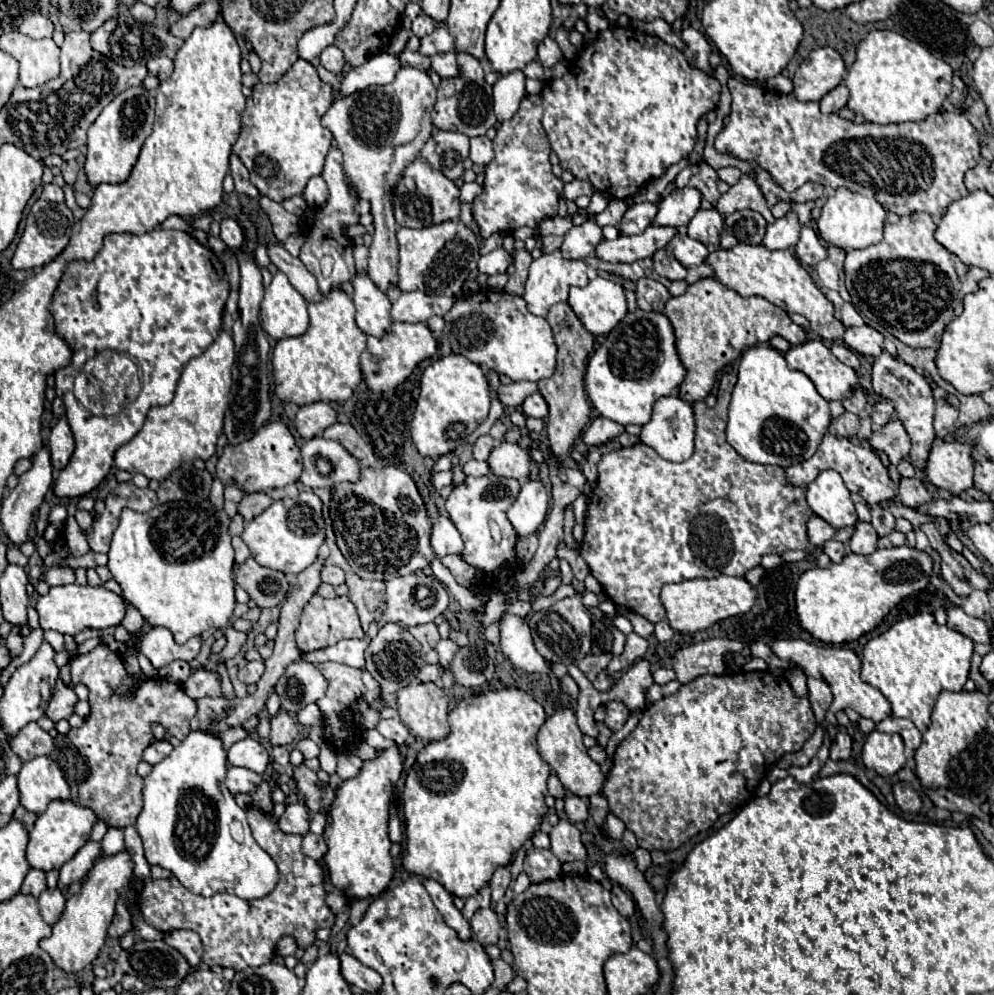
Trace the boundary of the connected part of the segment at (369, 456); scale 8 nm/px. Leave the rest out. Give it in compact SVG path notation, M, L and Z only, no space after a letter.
M334 423L322 433L322 437L332 439L332 441L340 441L340 445L360 463L360 467L376 467L378 465L372 445L366 443L352 425Z

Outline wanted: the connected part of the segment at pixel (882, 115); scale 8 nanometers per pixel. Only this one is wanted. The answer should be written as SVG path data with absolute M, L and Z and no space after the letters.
M872 29L856 49L856 61L848 69L844 83L848 81L848 109L856 115L862 115L870 123L906 123L916 121L922 123L928 115L934 115L942 109L942 101L952 93L952 69L942 59L934 57L930 51L926 51L920 43L908 41L900 33L888 31L888 29Z

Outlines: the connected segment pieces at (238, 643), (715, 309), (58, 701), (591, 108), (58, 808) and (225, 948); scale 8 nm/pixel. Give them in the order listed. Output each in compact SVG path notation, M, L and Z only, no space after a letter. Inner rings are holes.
M228 627L228 629L224 631L224 635L226 635L226 641L228 641L228 643L226 643L226 647L224 647L220 653L210 655L210 661L212 661L212 663L224 663L224 661L236 657L238 651L240 651L240 647L242 647L244 641L246 641L246 633L240 633L240 631L236 631L236 629L232 629L232 627Z
M714 277L698 279L684 295L670 297L662 313L672 323L678 357L686 369L686 377L680 385L680 399L686 399L688 403L706 399L716 383L716 373L748 347L764 345L774 335L784 337L792 345L806 341L804 329L794 325L784 309L772 305L764 297L740 297L734 289L722 285Z
M58 679L58 685L56 685L56 691L52 695L52 699L48 701L48 707L46 707L46 717L50 717L54 723L62 721L62 719L68 719L72 713L74 713L74 703L78 701L74 689L66 687L60 679Z
M610 27L608 31L602 31L594 39L592 47L584 45L584 49L578 53L574 65L570 67L570 71L562 79L552 79L544 85L542 99L544 99L544 129L548 133L548 139L550 139L554 153L560 159L560 167L564 171L570 171L576 179L590 181L596 187L596 191L600 191L606 197L626 199L626 197L632 197L644 183L648 183L650 179L662 177L670 165L678 163L680 159L684 159L692 153L694 143L696 143L696 123L700 117L704 117L706 113L716 109L718 99L720 99L720 83L708 75L702 75L702 71L690 67L690 63L682 55L682 51L664 43L660 37L648 35L648 33L638 33L634 27Z
M54 801L54 803L50 803L50 807L36 819L34 827L28 833L30 835L28 849L26 849L28 865L32 869L40 869L44 873L50 869L60 869L88 841L94 823L96 823L94 811L80 807L76 801L70 801L70 803Z
M254 807L248 809L248 823L256 843L276 861L280 873L276 887L266 897L256 901L238 901L236 895L228 893L202 897L188 891L176 877L172 877L146 881L136 899L146 923L158 931L196 931L202 939L204 963L208 967L220 965L234 971L242 971L242 967L258 967L272 959L280 937L294 935L298 947L306 949L314 943L314 931L318 927L334 925L334 913L324 903L324 869L318 861L302 853L302 835L286 835L270 815L264 815Z

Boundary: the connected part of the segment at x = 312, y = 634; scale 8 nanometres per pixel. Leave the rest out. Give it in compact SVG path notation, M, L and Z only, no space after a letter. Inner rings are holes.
M314 593L312 599L304 605L300 625L296 629L296 645L302 653L310 653L316 649L330 647L330 645L338 643L340 639L362 639L362 637L364 637L364 631L360 627L356 605L350 601L348 595L324 599L318 593Z

